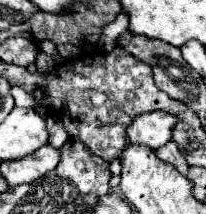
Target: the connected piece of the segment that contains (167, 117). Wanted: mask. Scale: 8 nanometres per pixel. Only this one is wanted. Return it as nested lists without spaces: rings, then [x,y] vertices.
[[[150,111],[148,115],[138,115],[126,131],[126,143],[144,143],[150,149],[158,149],[172,139],[172,127],[176,117],[164,111]]]

